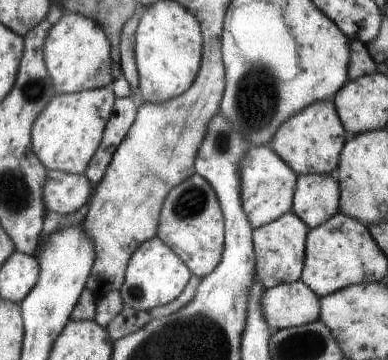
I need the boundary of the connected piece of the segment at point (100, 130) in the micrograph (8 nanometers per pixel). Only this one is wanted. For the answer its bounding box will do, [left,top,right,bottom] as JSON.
[32,86,116,175]

